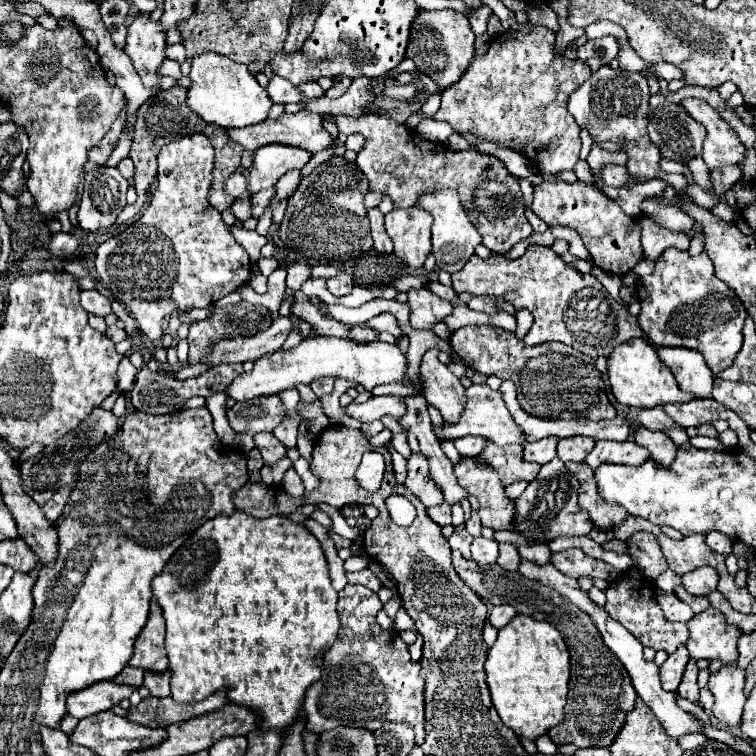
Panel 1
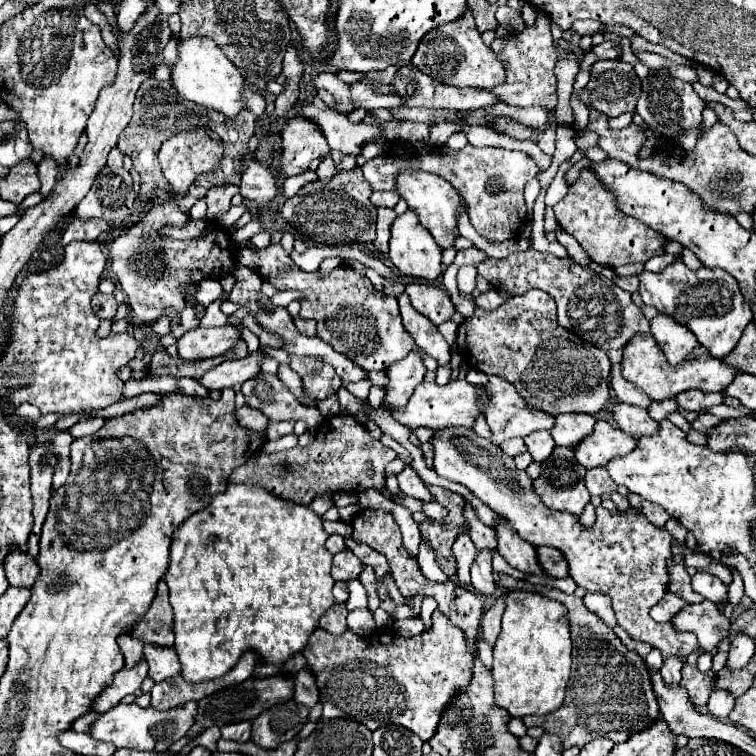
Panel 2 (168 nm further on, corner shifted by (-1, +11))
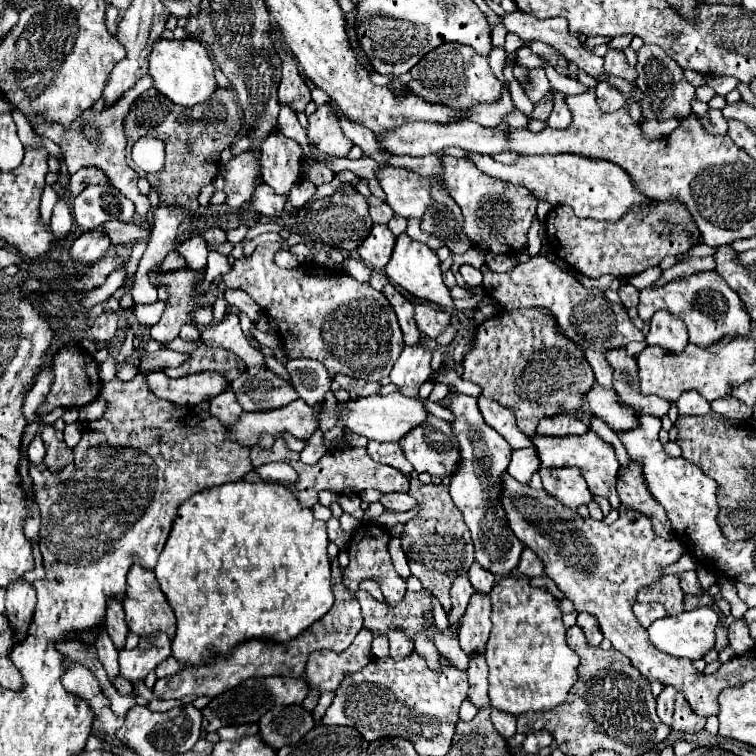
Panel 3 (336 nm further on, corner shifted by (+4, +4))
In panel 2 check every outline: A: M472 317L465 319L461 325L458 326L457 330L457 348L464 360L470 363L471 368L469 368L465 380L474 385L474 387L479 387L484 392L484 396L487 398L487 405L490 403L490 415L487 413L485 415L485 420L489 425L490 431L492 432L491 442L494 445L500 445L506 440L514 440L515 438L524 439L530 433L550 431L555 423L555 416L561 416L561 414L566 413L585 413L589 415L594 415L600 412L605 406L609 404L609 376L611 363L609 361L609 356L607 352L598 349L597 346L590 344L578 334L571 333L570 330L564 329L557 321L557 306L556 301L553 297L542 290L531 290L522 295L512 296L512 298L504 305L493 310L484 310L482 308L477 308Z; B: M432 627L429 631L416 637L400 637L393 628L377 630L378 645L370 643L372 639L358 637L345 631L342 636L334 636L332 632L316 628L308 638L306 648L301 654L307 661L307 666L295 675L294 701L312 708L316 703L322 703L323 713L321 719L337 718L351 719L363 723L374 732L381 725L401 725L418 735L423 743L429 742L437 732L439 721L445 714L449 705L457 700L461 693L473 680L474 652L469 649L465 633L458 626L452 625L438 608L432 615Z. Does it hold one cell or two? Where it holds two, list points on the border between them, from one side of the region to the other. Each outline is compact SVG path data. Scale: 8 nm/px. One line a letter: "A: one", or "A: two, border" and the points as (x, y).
A: two, border (471, 368), (488, 374), (494, 374), (507, 380), (518, 395), (532, 408), (554, 416)
B: two, border (307, 665), (314, 675), (319, 701)

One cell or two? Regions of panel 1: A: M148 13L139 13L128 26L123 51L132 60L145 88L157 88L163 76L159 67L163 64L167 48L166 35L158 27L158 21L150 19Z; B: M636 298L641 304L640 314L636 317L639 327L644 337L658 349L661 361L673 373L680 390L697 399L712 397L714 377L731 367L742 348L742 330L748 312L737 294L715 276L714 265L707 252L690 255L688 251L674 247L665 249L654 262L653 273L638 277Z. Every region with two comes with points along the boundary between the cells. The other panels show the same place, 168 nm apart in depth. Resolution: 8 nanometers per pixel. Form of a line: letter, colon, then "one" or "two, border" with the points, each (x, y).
A: one
B: two, border (657, 348), (659, 346), (691, 347), (702, 356), (706, 365), (715, 375)

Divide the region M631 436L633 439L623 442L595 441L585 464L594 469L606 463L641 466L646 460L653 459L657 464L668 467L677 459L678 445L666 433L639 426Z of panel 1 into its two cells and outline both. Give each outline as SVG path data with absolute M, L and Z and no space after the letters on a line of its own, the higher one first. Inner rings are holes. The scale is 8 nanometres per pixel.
M639 426L631 436L637 444L641 444L646 451L649 451L650 459L657 464L668 467L677 459L678 445L666 433Z
M627 439L623 442L595 441L593 450L584 461L595 469L606 463L641 466L646 460L650 460L649 451L641 444L637 444L634 439Z

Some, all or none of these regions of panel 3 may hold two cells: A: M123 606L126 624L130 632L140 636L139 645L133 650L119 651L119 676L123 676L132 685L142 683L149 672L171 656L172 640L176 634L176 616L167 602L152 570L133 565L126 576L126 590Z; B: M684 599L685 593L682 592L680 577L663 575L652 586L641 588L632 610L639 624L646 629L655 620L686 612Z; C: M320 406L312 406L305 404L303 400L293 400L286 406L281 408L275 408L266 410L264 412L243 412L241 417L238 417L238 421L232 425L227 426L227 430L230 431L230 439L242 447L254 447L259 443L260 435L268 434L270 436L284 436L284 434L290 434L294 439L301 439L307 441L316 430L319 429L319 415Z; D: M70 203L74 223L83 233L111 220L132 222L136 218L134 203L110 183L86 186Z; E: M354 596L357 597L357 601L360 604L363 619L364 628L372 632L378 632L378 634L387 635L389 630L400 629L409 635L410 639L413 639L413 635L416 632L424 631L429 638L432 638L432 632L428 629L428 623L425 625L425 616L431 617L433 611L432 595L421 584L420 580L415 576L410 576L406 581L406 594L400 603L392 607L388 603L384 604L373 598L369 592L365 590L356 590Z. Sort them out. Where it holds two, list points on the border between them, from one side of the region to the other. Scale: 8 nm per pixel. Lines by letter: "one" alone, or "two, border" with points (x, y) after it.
A: two, border (141, 637), (156, 632), (163, 632), (171, 641)
B: two, border (637, 601), (659, 602), (667, 614)
C: one
D: one
E: one

